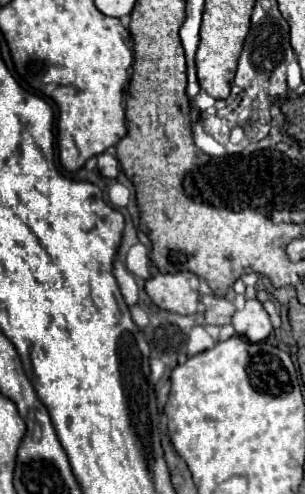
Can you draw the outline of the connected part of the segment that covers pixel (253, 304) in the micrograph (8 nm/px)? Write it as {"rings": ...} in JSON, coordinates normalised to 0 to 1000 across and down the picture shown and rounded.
{"rings":[[[813,605],[800,621],[780,626],[761,642],[761,658],[780,678],[807,682],[813,690],[866,690],[892,670],[885,642],[846,605]]]}

